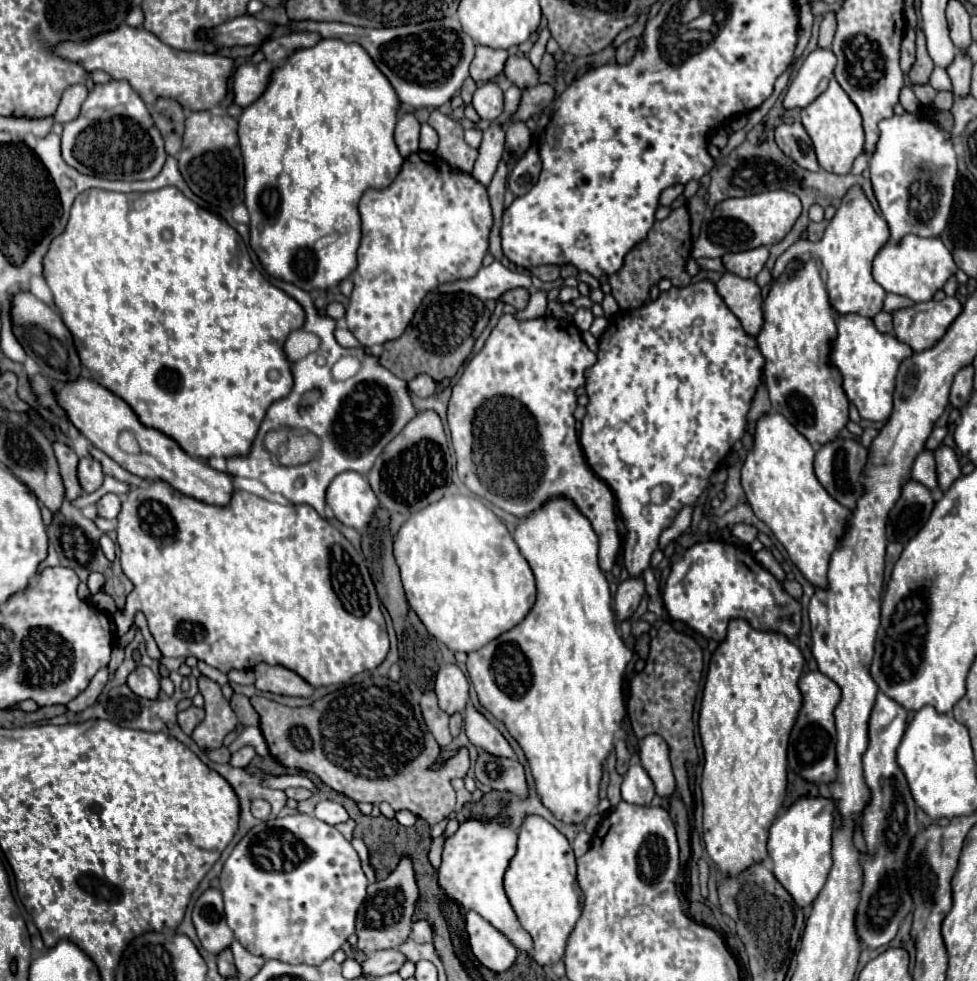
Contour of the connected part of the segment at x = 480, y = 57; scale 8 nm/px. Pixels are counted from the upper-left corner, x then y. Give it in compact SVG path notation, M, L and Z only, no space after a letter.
M475 45L475 57L471 61L469 75L475 79L475 83L485 83L495 75L501 75L501 67L505 65L507 57L509 53L503 49Z

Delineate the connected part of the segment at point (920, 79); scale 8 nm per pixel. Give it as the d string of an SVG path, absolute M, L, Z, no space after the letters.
M915 19L915 23L913 23L913 29L915 29L915 33L917 33L917 59L915 59L915 63L913 63L911 71L909 71L909 79L911 79L911 83L927 83L927 81L929 81L929 75L931 75L931 71L933 71L933 67L935 67L935 63L933 63L933 59L931 59L929 53L927 53L925 35L923 35L923 31L917 27L917 19Z

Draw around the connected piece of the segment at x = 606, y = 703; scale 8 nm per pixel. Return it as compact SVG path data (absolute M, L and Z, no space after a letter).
M553 499L549 503L545 503L545 507L541 507L541 511L535 511L533 515L525 517L517 529L515 529L515 543L521 551L521 555L527 559L529 567L535 571L535 581L537 581L537 601L533 605L533 609L527 613L527 617L515 625L513 629L509 629L507 633L499 635L497 639L489 641L485 647L481 647L479 651L469 653L467 659L467 671L469 677L473 681L473 687L477 691L479 703L493 713L493 717L497 721L501 721L507 731L511 733L511 737L519 743L519 747L523 749L531 775L535 779L535 789L537 795L541 799L541 803L565 825L579 825L583 823L591 811L599 805L599 783L603 777L603 765L613 749L613 733L621 727L621 721L625 717L625 689L623 689L623 673L627 663L631 661L631 651L627 649L627 645L623 643L619 631L617 631L617 621L615 621L615 613L611 609L611 591L609 591L609 583L603 575L603 571L599 569L599 561L597 561L597 549L599 549L599 539L597 535L593 535L593 527L589 527L589 519L585 519L577 507L573 507L573 503L569 503L569 499Z

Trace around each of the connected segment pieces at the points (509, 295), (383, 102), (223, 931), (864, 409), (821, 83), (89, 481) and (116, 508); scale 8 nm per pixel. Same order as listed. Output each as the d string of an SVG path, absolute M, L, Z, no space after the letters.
M513 289L513 291L507 291L505 295L501 295L501 301L513 305L517 311L523 311L529 303L529 295L531 295L529 289Z
M323 39L311 49L299 49L295 51L287 61L283 61L271 75L267 91L251 103L243 115L239 117L239 145L243 151L243 163L245 163L245 207L249 207L251 215L251 247L255 255L259 257L259 263L263 269L281 281L293 283L299 289L311 293L315 289L327 291L337 287L343 279L347 279L355 267L357 267L357 249L361 239L361 219L357 213L357 203L361 195L367 189L385 189L393 183L397 173L401 171L403 157L397 151L397 145L393 141L393 129L397 123L397 109L399 99L393 87L389 87L389 81L381 71L377 71L373 59L369 59L367 51L357 43L343 43L341 39Z
M207 889L193 907L193 923L199 935L201 945L213 953L219 955L225 951L233 941L233 931L225 921L223 911L223 897L219 889Z
M841 315L837 317L837 339L833 341L833 351L831 351L831 365L835 365L841 375L843 375L843 389L849 397L851 403L857 405L859 415L869 421L887 421L893 409L893 383L897 375L897 367L905 357L913 355L911 347L897 341L895 335L883 335L875 329L873 321L861 315Z
M817 47L815 51L811 51L799 67L791 85L787 87L787 95L783 101L785 109L807 107L813 99L817 99L817 95L821 95L833 79L835 65L837 57L831 49Z
M81 457L77 465L77 479L83 491L93 493L101 483L103 483L103 471L101 463L95 461L93 457Z
M107 493L97 501L97 513L105 519L115 519L121 511L121 499L115 493Z

